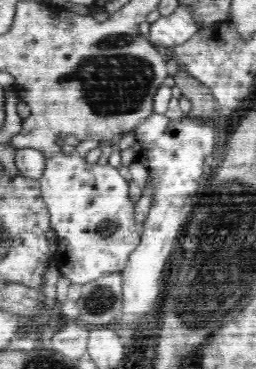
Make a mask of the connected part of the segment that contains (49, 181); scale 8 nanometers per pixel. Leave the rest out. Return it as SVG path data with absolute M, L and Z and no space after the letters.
M51 154L46 158L46 170L39 178L39 186L42 200L47 206L51 228L56 232L58 246L53 254L53 260L64 277L68 277L71 283L84 285L110 275L121 273L126 267L128 257L139 245L140 235L143 233L143 223L136 222L135 204L130 201L129 183L119 173L117 167L110 164L99 165L89 162L79 155Z

